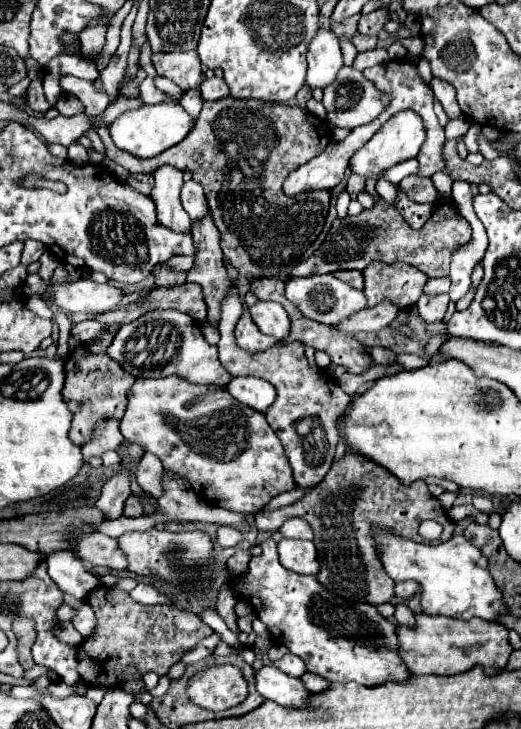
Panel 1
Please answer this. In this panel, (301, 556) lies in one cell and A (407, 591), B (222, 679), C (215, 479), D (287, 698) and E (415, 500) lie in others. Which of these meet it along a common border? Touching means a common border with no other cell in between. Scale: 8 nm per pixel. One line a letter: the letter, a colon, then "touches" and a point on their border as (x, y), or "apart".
A: apart
B: apart
C: apart
D: apart
E: touches (316, 557)

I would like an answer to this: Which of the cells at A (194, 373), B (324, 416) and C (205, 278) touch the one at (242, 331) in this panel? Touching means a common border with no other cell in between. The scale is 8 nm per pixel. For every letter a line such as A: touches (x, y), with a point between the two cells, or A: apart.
A: apart
B: touches (243, 348)
C: apart

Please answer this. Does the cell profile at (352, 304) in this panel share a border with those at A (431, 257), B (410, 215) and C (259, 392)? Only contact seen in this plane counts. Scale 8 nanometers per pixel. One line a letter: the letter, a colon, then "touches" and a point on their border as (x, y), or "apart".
A: touches (311, 275)
B: apart
C: apart

